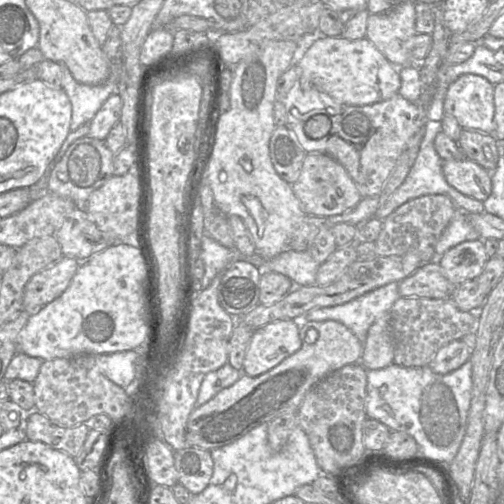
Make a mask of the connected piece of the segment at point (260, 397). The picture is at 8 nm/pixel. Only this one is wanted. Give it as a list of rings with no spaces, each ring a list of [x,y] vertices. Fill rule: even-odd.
[[[299,320],[299,335],[302,340],[301,348],[285,358],[280,364],[256,377],[242,374],[233,385],[218,392],[205,404],[195,407],[186,423],[186,445],[211,451],[234,442],[253,428],[264,423],[269,423],[284,413],[296,413],[306,393],[316,383],[345,365],[360,362],[363,343],[349,328],[338,321]],[[310,328],[315,328],[314,330],[318,332],[318,338],[314,343],[307,342],[306,335]]]

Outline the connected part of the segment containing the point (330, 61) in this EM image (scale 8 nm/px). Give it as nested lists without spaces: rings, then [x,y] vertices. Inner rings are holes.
[[[319,36],[295,63],[315,86],[338,103],[363,106],[383,102],[399,93],[399,69],[367,39]]]

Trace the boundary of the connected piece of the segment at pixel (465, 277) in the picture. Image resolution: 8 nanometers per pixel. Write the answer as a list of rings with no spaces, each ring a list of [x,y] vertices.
[[[481,239],[462,242],[435,259],[445,277],[454,286],[476,279],[483,271],[489,256]]]

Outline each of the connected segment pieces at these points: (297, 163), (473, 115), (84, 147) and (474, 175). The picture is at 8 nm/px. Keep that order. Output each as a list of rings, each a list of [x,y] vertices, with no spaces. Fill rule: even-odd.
[[[277,126],[270,138],[269,151],[279,176],[289,184],[296,182],[307,153],[301,147],[295,133],[286,126]]]
[[[479,75],[460,76],[447,89],[445,114],[453,116],[462,129],[494,134],[494,87]]]
[[[89,136],[82,137],[70,145],[63,157],[50,173],[48,191],[70,199],[77,207],[85,207],[89,196],[114,175],[115,154],[107,147],[105,140]]]
[[[442,160],[442,170],[448,184],[466,196],[484,202],[492,193],[491,173],[474,161]]]

